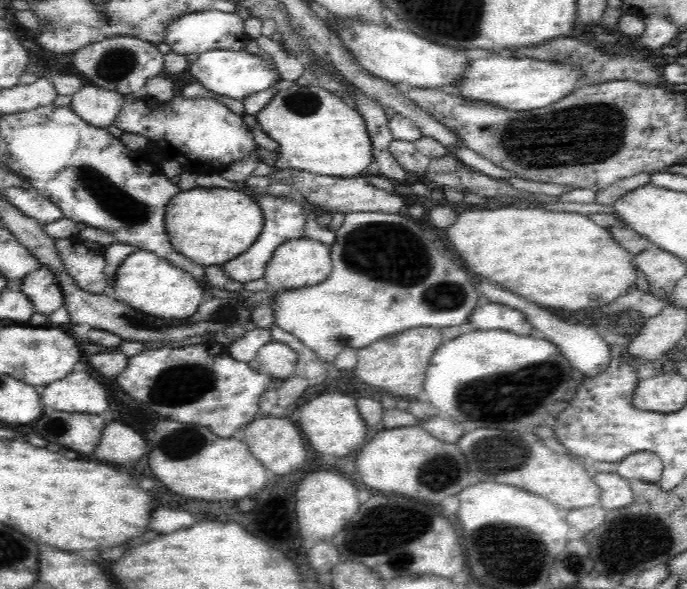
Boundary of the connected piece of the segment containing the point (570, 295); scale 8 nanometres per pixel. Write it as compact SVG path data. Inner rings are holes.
M540 206L461 209L458 222L448 228L446 234L454 246L454 253L469 273L492 279L492 282L500 283L542 306L568 310L592 308L595 311L636 290L640 276L635 257L616 240L610 229L581 213L552 212Z

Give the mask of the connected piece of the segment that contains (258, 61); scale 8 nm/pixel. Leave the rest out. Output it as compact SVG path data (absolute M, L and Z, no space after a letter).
M210 50L201 54L199 58L190 64L188 74L200 82L206 90L243 102L246 98L260 94L264 90L270 90L282 82L282 74L276 66L276 62L268 60L260 54L252 54L247 51Z

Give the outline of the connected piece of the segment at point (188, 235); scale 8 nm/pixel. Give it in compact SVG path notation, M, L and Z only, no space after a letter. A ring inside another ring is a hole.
M196 187L180 192L166 208L166 234L174 250L195 264L205 268L223 266L242 254L258 238L263 216L253 198L242 191L226 188Z

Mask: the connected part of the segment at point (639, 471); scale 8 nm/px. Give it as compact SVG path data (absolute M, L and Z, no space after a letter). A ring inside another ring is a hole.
M650 452L632 454L617 464L616 472L628 480L657 483L661 479L662 463L658 456Z

